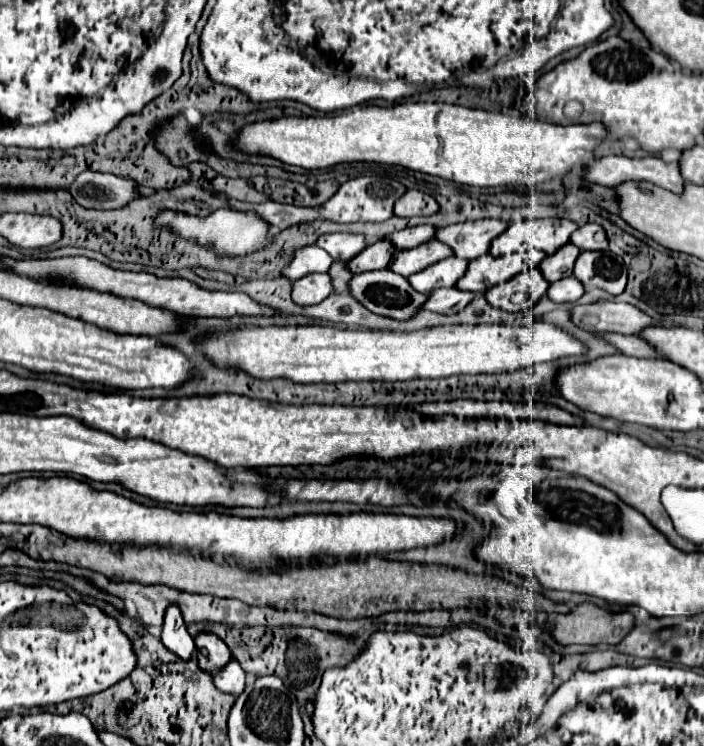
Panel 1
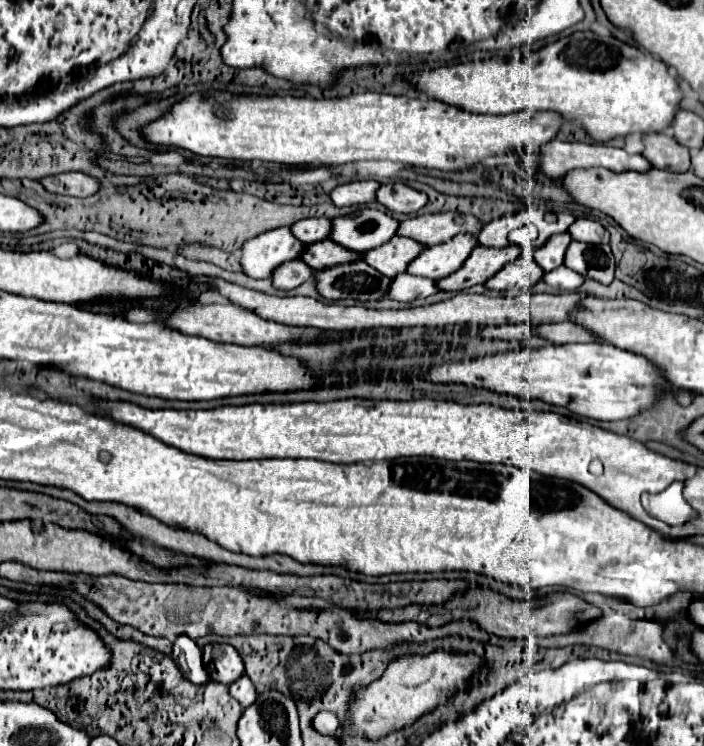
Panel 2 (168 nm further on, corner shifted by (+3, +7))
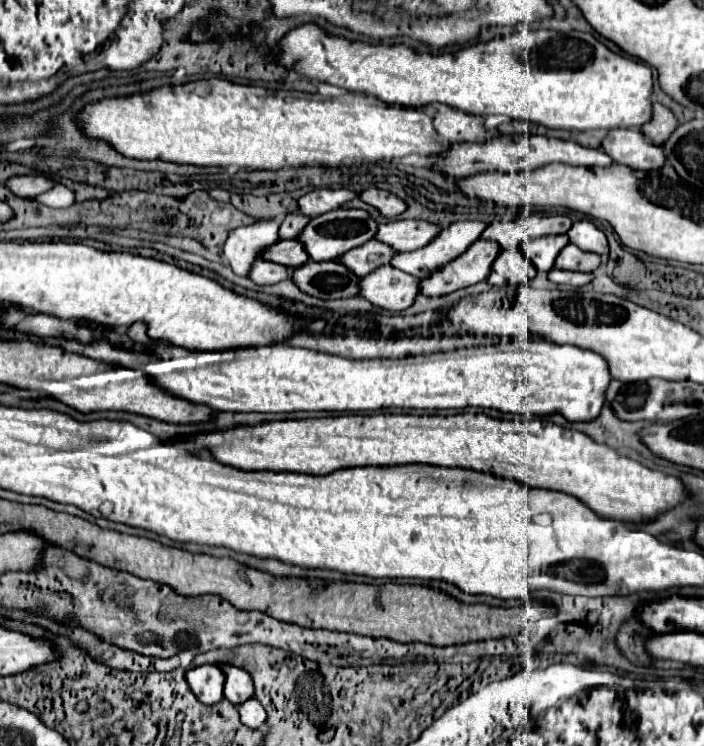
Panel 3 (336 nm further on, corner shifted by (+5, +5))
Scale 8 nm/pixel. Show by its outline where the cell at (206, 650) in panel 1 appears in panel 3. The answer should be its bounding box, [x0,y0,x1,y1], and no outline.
[220,666,254,706]

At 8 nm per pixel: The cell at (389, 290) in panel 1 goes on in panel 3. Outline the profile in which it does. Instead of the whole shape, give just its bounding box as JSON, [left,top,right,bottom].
[292,262,358,300]

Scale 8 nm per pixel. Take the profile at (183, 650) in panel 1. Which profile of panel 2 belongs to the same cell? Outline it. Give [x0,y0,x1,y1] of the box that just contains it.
[172,636,210,684]

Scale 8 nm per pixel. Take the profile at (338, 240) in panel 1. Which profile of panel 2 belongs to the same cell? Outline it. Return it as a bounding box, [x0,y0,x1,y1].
[290,218,332,244]

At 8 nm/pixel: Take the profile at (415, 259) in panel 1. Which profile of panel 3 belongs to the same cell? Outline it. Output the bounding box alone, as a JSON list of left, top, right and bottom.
[336,240,394,278]

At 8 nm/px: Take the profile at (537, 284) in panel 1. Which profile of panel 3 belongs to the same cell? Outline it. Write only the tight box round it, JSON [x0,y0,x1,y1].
[488,248,536,286]

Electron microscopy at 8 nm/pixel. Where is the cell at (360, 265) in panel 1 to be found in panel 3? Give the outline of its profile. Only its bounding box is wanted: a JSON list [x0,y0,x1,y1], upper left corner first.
[262,240,308,268]

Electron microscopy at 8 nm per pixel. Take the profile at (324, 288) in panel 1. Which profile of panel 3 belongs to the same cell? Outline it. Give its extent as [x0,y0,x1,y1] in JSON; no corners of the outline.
[248,260,290,286]

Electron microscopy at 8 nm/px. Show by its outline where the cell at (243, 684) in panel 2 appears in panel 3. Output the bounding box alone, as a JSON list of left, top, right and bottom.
[238,698,266,730]

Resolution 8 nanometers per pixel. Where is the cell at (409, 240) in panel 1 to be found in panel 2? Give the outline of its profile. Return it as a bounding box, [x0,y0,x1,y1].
[330,208,400,252]

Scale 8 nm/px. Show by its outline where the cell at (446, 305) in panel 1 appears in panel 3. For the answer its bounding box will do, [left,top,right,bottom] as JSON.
[358,264,418,312]

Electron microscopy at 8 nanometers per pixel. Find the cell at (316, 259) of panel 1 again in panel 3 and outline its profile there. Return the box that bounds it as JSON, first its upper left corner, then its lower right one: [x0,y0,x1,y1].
[224,220,278,276]

